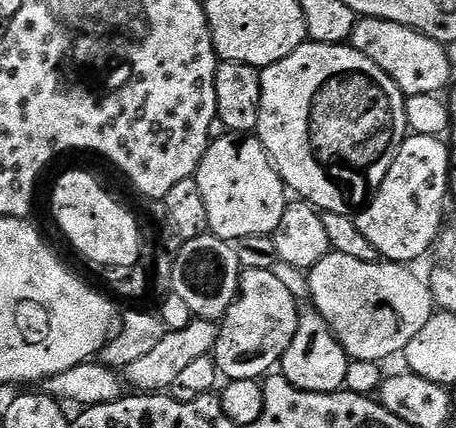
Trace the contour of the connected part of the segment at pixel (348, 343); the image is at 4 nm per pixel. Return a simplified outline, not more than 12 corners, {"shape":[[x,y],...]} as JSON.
{"shape":[[330,252],[308,294],[349,359],[399,355],[434,313],[407,265]]}

